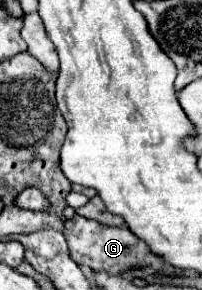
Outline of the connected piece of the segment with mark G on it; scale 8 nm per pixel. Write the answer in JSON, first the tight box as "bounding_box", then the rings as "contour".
{"bounding_box":[63,216,165,274],"contour":[[[73,216],[65,222],[65,228],[63,228],[63,234],[67,238],[67,244],[69,244],[69,256],[73,258],[73,262],[77,262],[79,266],[89,266],[93,268],[95,272],[109,272],[109,274],[123,274],[125,270],[131,270],[133,266],[147,266],[151,270],[157,270],[161,272],[165,262],[151,254],[149,246],[135,238],[131,234],[131,230],[125,230],[123,228],[107,228],[99,222],[91,222],[83,216]]]}

